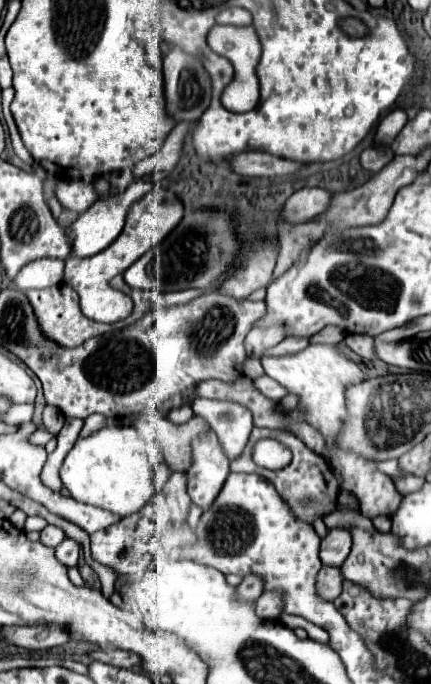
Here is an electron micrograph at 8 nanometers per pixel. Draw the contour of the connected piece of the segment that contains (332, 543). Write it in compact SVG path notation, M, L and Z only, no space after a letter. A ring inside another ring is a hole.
M328 529L320 543L320 559L324 565L338 565L348 557L352 549L352 533L348 529Z

